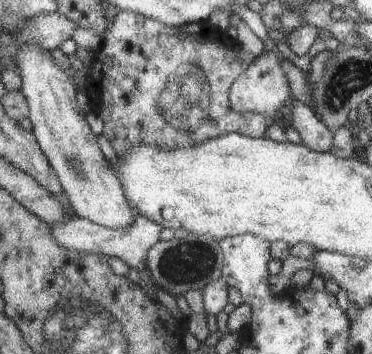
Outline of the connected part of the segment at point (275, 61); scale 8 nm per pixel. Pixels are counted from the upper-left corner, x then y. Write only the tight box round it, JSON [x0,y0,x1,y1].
[228,51,292,130]

